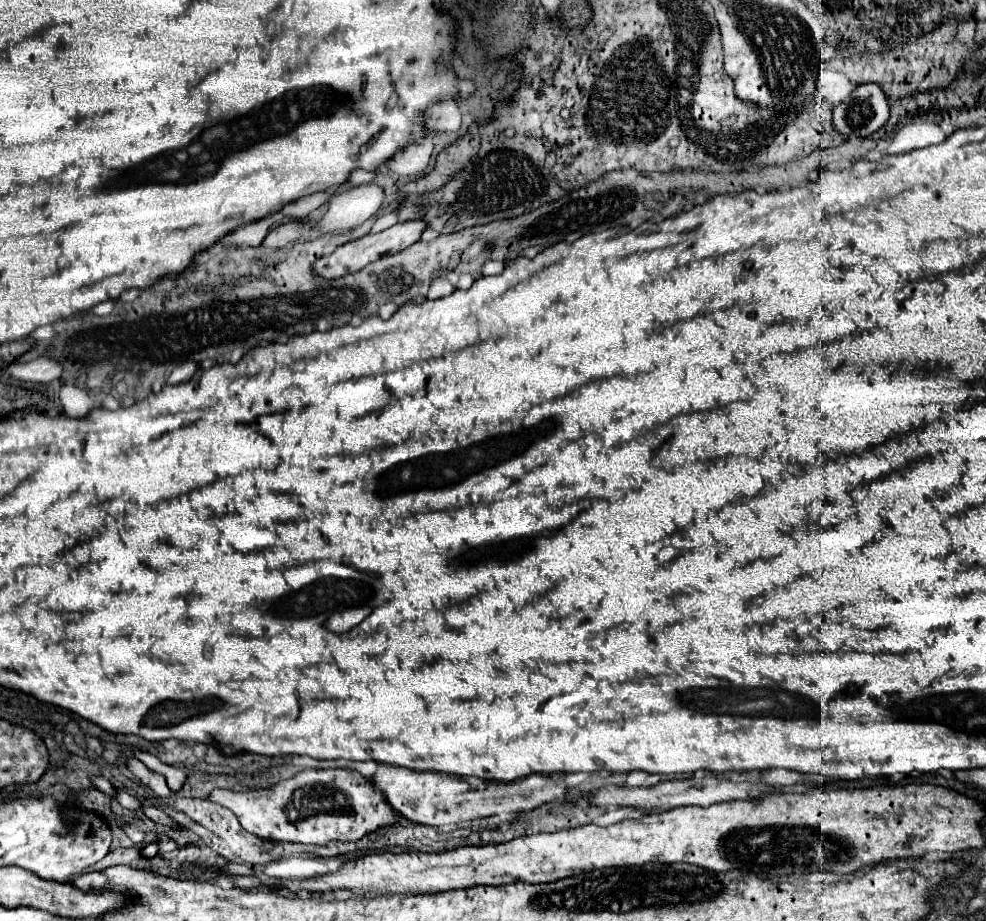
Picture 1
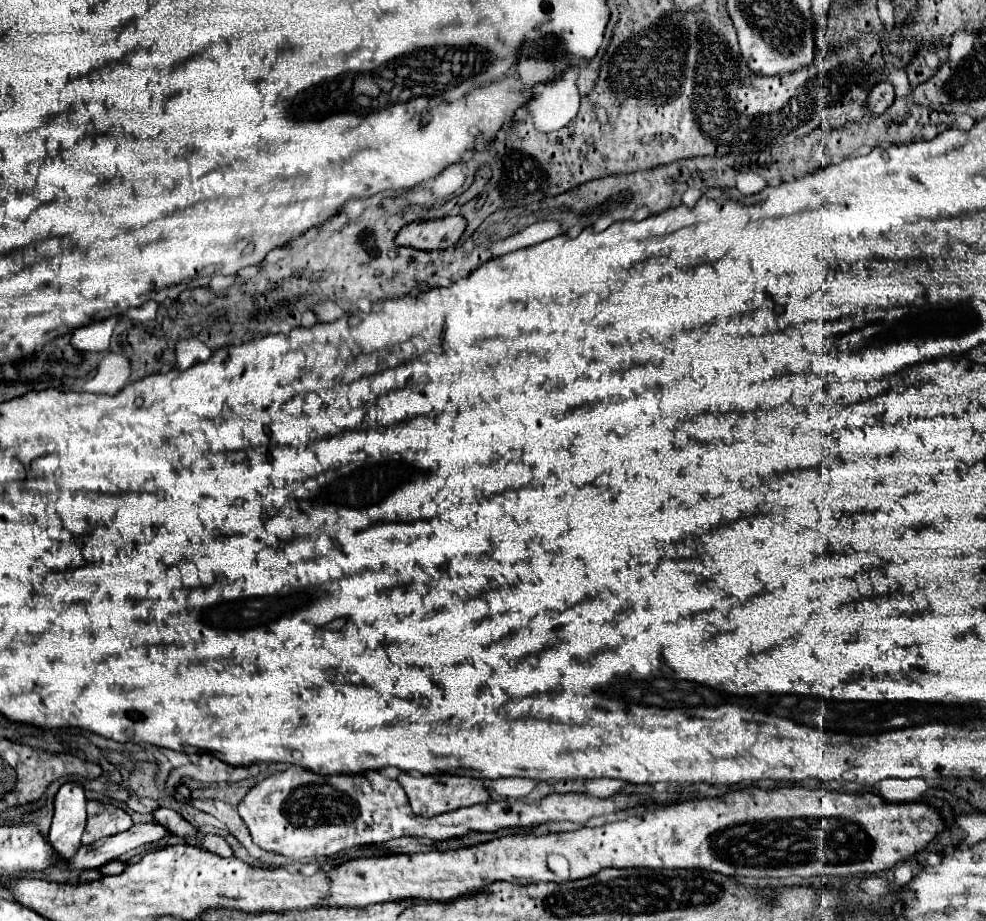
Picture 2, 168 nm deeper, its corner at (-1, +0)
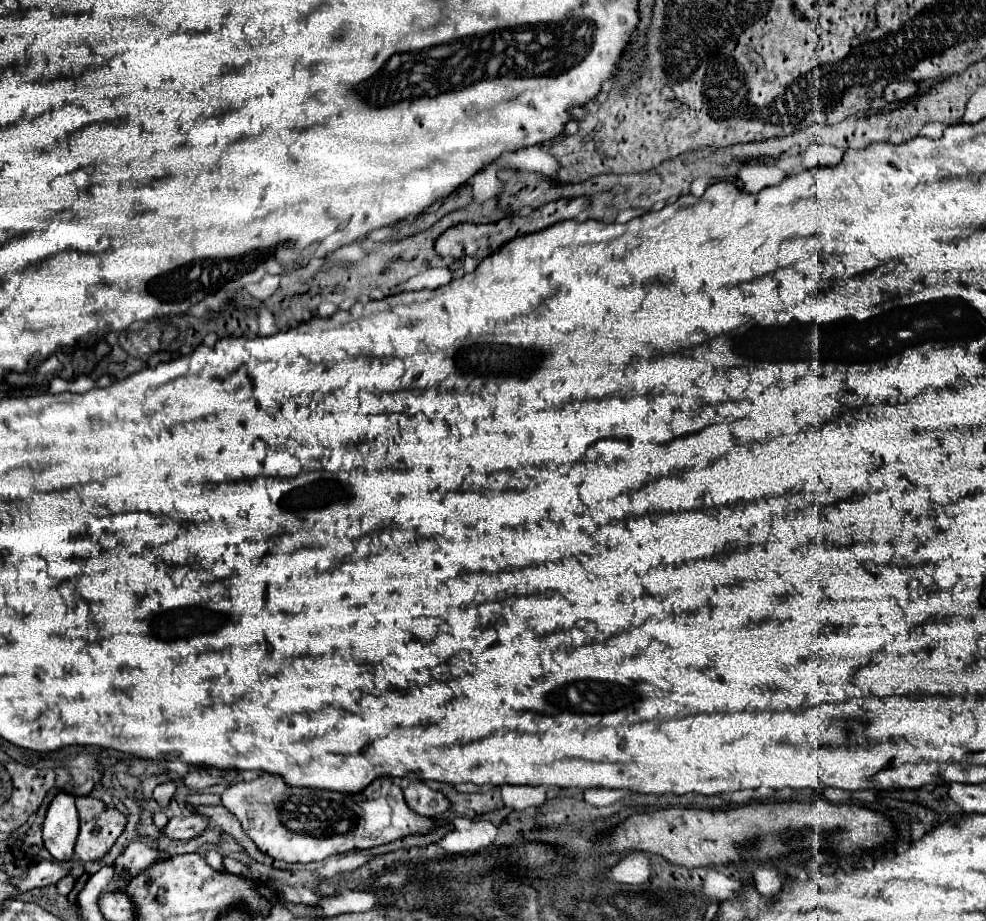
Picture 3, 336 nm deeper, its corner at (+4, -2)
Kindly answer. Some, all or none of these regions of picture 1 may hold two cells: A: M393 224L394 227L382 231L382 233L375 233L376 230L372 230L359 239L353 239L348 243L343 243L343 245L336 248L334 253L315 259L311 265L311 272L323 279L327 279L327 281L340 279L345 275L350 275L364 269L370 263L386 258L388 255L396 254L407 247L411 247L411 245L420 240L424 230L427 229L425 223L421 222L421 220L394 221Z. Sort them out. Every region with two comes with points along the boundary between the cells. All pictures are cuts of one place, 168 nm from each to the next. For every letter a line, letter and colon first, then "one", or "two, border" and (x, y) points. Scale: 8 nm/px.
A: one

